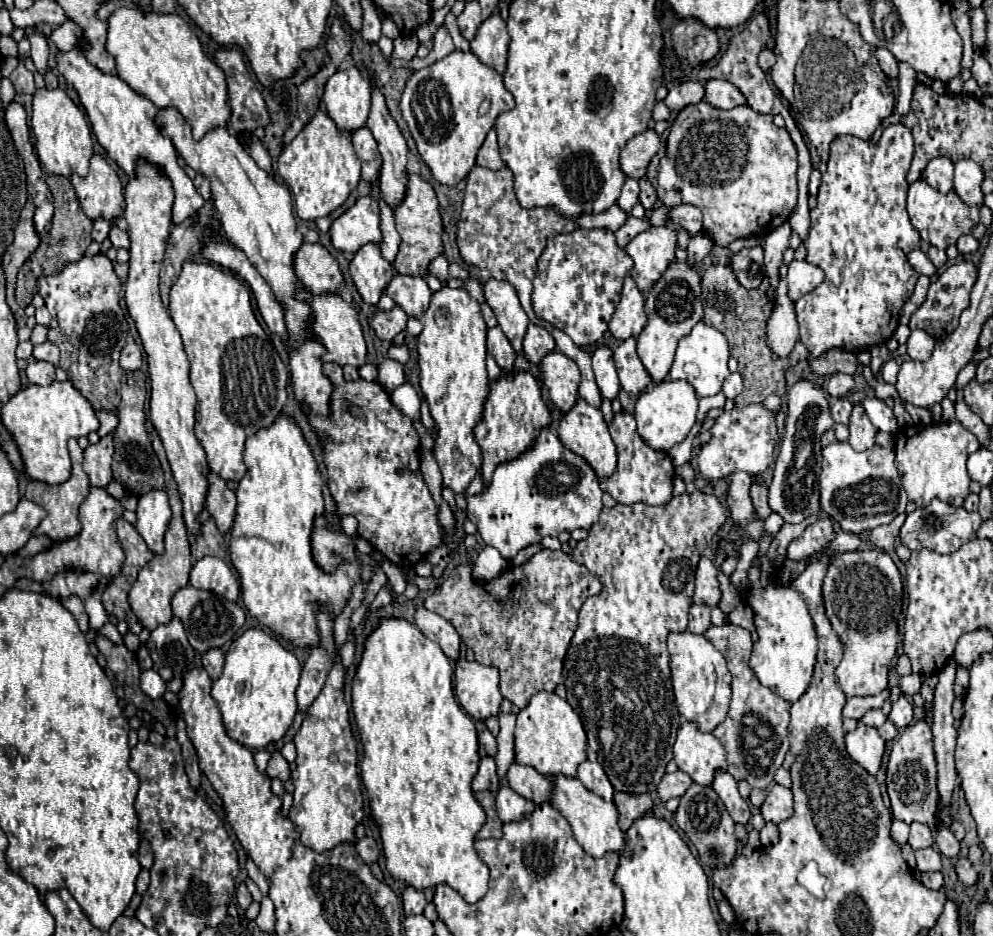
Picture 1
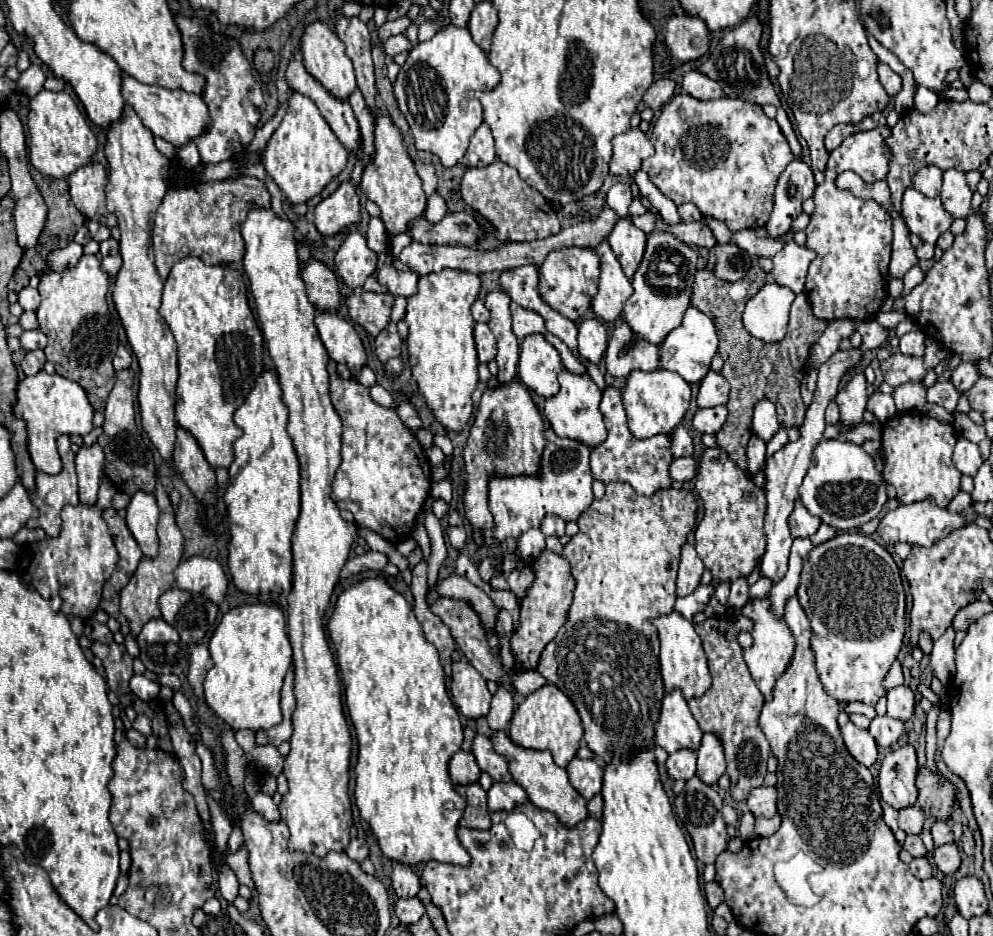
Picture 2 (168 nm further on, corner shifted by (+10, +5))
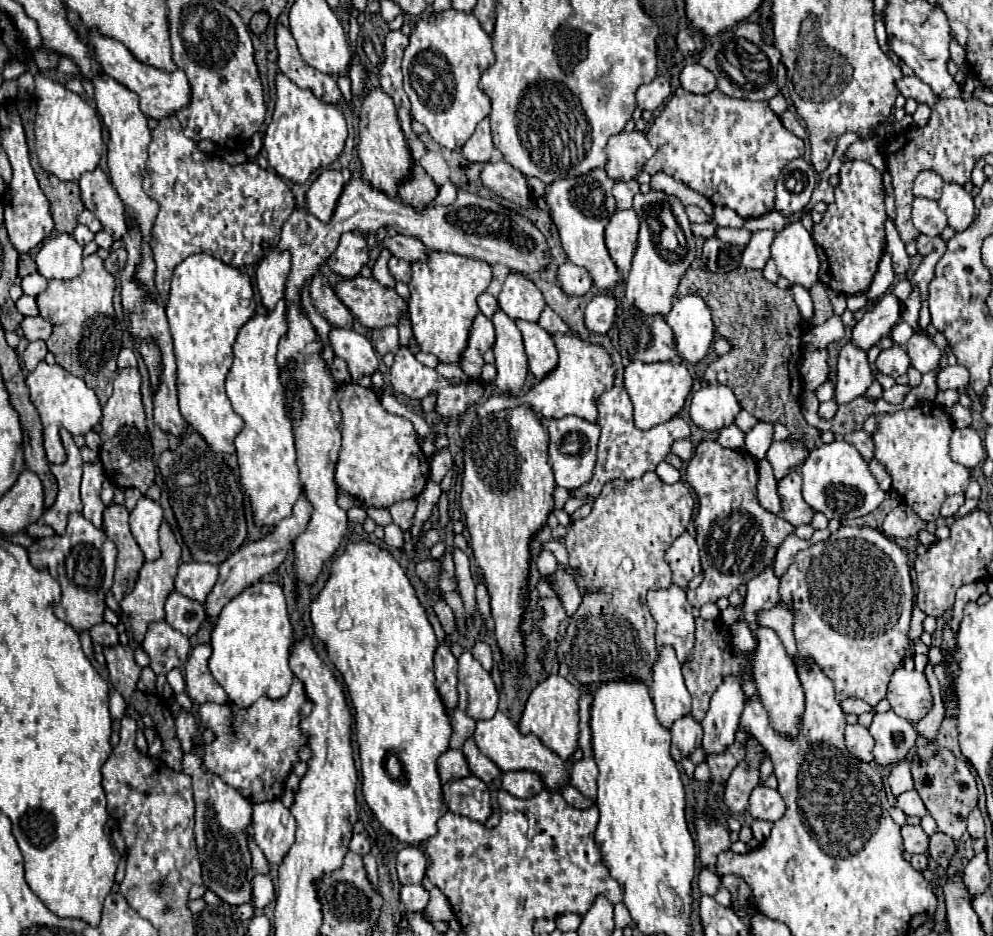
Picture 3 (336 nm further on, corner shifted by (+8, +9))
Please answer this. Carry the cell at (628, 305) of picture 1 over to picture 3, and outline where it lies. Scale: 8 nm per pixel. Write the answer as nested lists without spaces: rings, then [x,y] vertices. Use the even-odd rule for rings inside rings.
[[[594,169],[590,171],[590,175],[582,175],[582,179],[562,179],[558,183],[552,183],[544,197],[550,205],[550,215],[558,227],[568,259],[584,267],[590,273],[594,287],[602,293],[614,291],[622,283],[622,275],[612,261],[604,241],[604,229],[616,211],[612,185],[614,181],[606,175],[604,169]]]

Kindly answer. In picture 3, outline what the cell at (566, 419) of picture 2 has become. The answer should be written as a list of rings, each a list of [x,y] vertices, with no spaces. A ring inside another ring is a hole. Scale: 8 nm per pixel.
[[[556,333],[552,337],[554,337],[556,349],[558,349],[558,367],[552,373],[548,373],[538,385],[534,385],[524,397],[502,395],[490,397],[480,403],[476,408],[478,417],[484,417],[503,409],[512,409],[514,405],[526,403],[534,409],[536,415],[540,415],[544,419],[562,419],[562,417],[574,415],[574,417],[586,419],[590,423],[596,423],[596,419],[598,419],[596,401],[614,383],[614,367],[612,367],[610,355],[602,347],[582,341],[576,333],[572,333],[572,335]]]

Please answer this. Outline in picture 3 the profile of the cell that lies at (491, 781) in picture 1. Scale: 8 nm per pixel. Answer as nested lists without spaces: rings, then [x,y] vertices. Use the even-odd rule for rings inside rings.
[[[448,749],[440,759],[438,759],[438,773],[442,783],[450,783],[450,781],[458,781],[470,775],[466,757],[460,749]]]

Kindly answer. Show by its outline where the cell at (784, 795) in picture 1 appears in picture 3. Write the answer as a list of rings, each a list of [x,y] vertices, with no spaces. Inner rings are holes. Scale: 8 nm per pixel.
[[[756,787],[752,793],[750,793],[750,801],[748,801],[748,811],[754,819],[768,819],[768,821],[778,821],[784,811],[786,811],[786,805],[780,797],[780,793],[776,789],[770,789],[770,787]]]

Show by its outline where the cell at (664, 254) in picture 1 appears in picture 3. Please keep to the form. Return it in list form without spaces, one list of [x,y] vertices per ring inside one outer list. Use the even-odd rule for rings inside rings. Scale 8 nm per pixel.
[[[634,209],[616,211],[606,227],[606,247],[624,277],[630,273],[632,267],[638,229],[640,229],[640,221]]]

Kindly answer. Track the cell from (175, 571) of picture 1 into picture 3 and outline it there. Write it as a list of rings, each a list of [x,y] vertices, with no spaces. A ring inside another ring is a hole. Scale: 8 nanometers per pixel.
[[[164,521],[160,525],[160,547],[162,547],[162,555],[156,561],[146,561],[138,573],[136,579],[136,587],[120,601],[120,607],[124,611],[124,615],[130,619],[130,627],[134,631],[134,641],[142,643],[144,633],[148,629],[148,623],[152,621],[162,621],[164,619],[164,601],[166,595],[170,595],[170,591],[174,591],[174,577],[176,577],[176,569],[180,565],[180,545],[174,537],[172,527],[168,525],[168,521]]]

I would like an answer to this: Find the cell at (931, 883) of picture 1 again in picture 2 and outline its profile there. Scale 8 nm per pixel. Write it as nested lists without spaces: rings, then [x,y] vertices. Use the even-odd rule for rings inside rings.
[[[926,857],[912,859],[912,863],[910,863],[908,867],[910,867],[910,873],[912,873],[914,877],[918,877],[918,879],[928,879],[928,877],[932,877],[932,867],[930,867],[930,863],[928,863]]]

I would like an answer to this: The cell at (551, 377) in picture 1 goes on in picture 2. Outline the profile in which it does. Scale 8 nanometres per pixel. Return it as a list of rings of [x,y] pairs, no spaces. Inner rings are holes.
[[[526,335],[522,339],[518,377],[536,395],[552,397],[560,389],[558,371],[562,369],[560,353],[544,335]]]

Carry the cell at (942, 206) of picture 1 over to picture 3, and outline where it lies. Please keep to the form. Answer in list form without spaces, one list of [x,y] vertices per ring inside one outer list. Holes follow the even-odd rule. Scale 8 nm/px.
[[[924,197],[914,199],[912,221],[914,221],[914,227],[928,237],[940,235],[942,229],[948,225],[946,215],[940,211],[938,203],[932,201],[932,199],[924,199]]]

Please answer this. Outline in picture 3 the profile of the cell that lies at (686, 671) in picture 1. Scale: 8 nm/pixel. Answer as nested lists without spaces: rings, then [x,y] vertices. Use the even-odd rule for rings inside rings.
[[[672,585],[666,591],[650,591],[646,601],[652,617],[656,619],[658,649],[672,647],[682,665],[692,661],[696,625],[692,607],[686,601],[686,591]]]

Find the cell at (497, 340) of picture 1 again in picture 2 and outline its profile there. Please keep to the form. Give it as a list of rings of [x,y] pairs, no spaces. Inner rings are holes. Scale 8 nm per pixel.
[[[486,323],[474,325],[474,341],[478,351],[478,363],[488,363],[490,359],[496,357],[496,337],[492,335]]]

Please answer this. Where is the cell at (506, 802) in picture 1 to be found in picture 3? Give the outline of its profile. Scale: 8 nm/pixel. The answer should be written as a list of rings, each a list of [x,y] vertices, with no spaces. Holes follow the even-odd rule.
[[[510,771],[502,775],[500,789],[508,791],[514,797],[528,799],[542,791],[542,781],[532,771]]]

